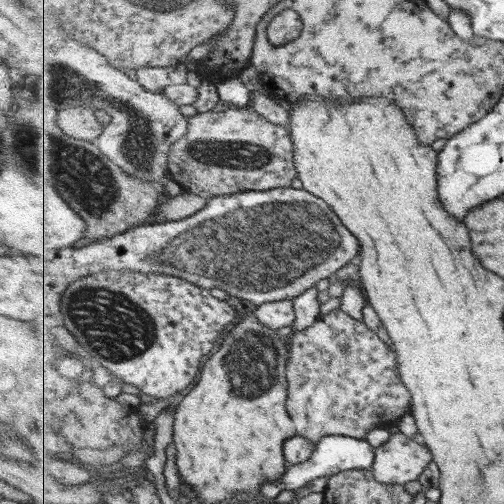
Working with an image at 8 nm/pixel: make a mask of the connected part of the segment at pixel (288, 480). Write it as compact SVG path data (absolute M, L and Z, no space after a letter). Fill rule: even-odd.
M325 436L317 444L317 448L313 451L313 456L307 462L297 465L289 465L287 473L279 481L269 481L262 486L261 498L266 500L275 499L283 490L294 491L296 488L301 488L320 477L329 477L354 469L372 469L376 460L376 450L367 442L367 440L359 440L349 436Z

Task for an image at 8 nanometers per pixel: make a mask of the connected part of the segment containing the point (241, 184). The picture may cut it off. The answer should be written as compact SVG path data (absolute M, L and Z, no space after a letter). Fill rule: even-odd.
M250 107L230 108L225 112L196 113L188 117L188 121L188 134L173 143L168 156L168 170L172 173L172 180L179 183L184 191L210 199L243 191L287 188L298 178L295 144L289 125L273 124Z

